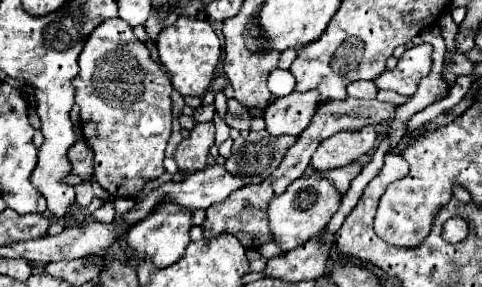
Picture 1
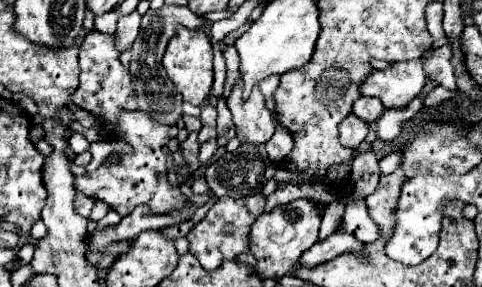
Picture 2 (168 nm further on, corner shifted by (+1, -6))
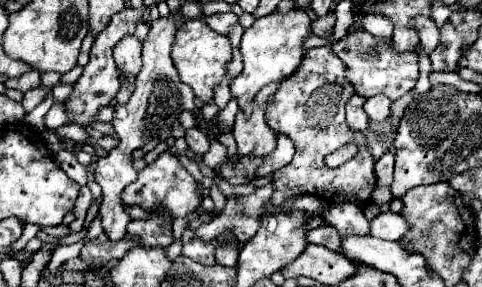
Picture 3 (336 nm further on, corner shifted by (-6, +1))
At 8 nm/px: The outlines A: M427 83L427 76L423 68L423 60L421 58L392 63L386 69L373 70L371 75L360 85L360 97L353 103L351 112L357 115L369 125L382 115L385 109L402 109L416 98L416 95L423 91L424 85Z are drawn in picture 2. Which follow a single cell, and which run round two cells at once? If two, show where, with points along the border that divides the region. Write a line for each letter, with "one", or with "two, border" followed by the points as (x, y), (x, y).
A: two, border (360, 96), (375, 96), (385, 108)

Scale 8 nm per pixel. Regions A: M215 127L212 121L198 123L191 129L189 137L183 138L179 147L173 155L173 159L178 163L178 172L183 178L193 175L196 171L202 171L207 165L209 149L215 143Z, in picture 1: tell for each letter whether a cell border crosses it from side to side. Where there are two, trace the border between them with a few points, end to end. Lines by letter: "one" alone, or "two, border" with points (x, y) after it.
A: one

